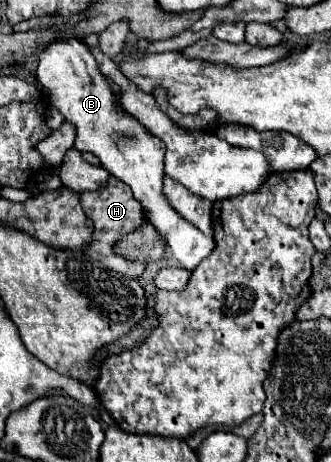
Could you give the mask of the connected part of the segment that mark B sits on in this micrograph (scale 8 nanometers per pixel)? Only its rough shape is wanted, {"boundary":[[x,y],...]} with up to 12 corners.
{"boundary":[[75,37],[39,51],[47,101],[75,149],[131,187],[173,257],[193,271],[215,249],[163,199],[165,143],[117,113]]}

